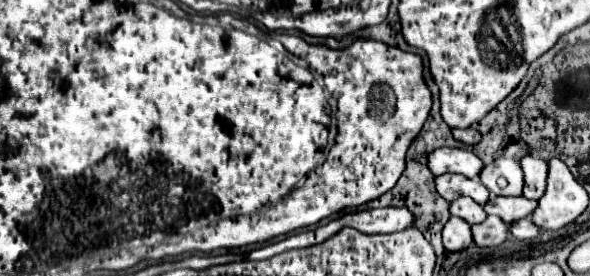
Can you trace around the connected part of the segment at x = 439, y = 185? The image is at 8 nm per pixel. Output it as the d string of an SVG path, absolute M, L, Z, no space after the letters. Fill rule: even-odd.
M440 175L436 177L436 191L450 203L452 199L458 197L472 197L476 203L484 205L488 201L488 189L478 181L478 179L468 179L464 175Z

